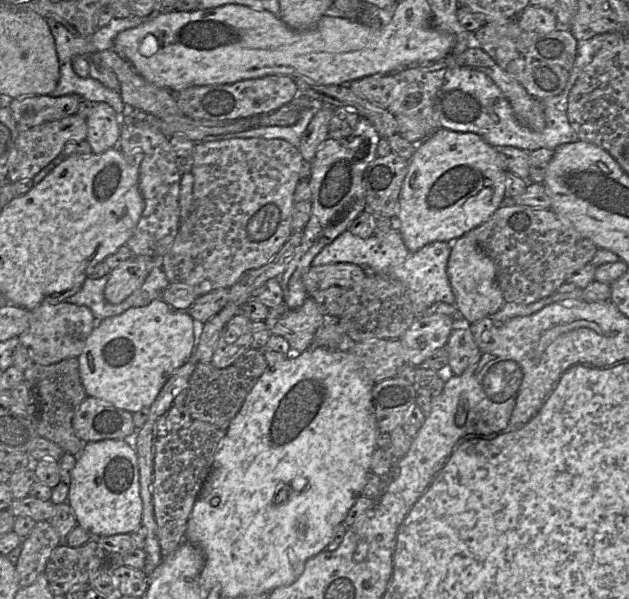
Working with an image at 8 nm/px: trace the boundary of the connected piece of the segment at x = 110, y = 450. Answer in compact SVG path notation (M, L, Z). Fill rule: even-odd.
M105 439L85 443L77 456L67 503L77 525L91 536L130 534L142 525L138 456L131 440Z

